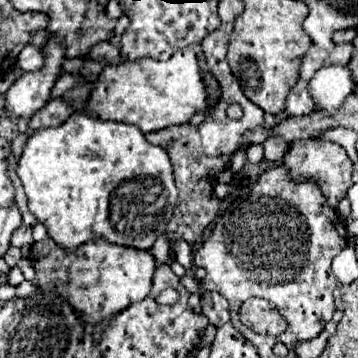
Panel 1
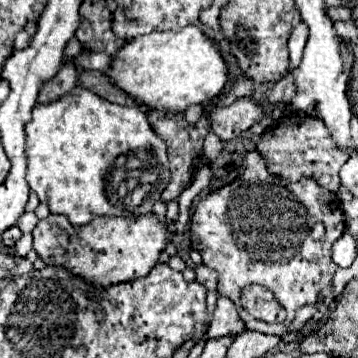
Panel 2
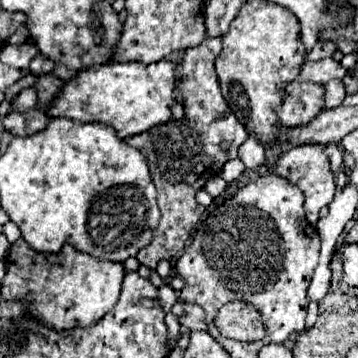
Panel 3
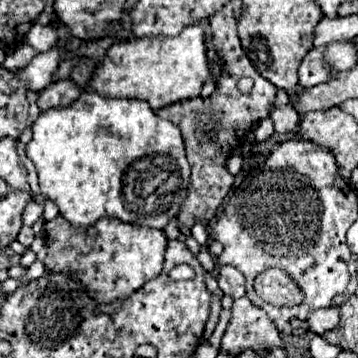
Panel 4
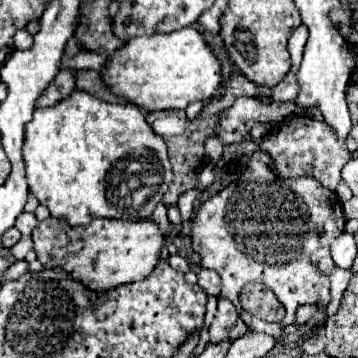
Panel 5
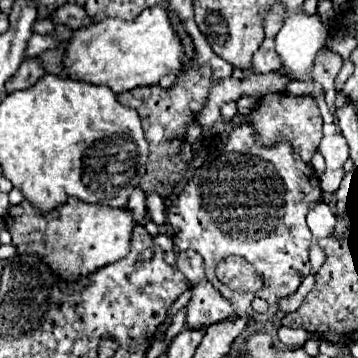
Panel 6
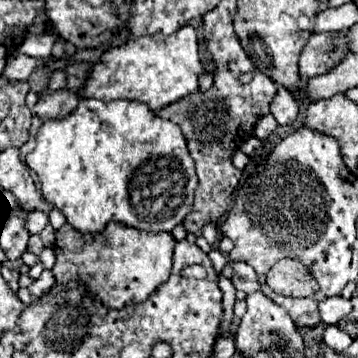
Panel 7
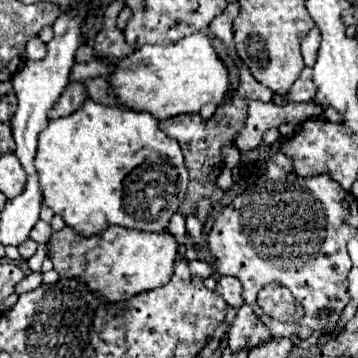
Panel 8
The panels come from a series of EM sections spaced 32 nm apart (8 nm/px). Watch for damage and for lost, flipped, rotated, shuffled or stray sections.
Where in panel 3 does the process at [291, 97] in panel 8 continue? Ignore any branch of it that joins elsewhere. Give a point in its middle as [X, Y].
[304, 100]

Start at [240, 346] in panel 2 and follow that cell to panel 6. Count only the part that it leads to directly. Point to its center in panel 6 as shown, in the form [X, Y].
[217, 344]

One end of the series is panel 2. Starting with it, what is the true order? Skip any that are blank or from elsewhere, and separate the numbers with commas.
2, 5, 8, 6, 1, 4, 7, 3

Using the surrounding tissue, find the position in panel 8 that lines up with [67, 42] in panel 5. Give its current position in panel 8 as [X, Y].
[79, 50]

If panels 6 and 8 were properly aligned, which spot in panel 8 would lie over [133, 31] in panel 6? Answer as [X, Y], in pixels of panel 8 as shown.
[173, 59]

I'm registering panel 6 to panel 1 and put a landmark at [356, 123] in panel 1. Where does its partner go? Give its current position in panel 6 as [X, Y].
[326, 76]

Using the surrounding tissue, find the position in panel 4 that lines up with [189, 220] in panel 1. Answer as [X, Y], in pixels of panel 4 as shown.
[201, 194]

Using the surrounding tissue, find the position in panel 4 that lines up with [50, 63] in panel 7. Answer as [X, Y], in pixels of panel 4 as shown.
[52, 56]

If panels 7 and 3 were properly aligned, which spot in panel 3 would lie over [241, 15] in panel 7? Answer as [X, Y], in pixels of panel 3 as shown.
[222, 53]

